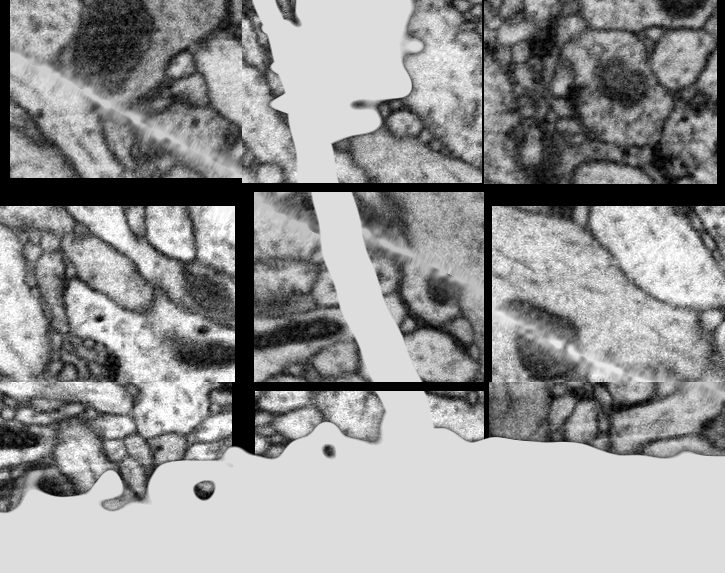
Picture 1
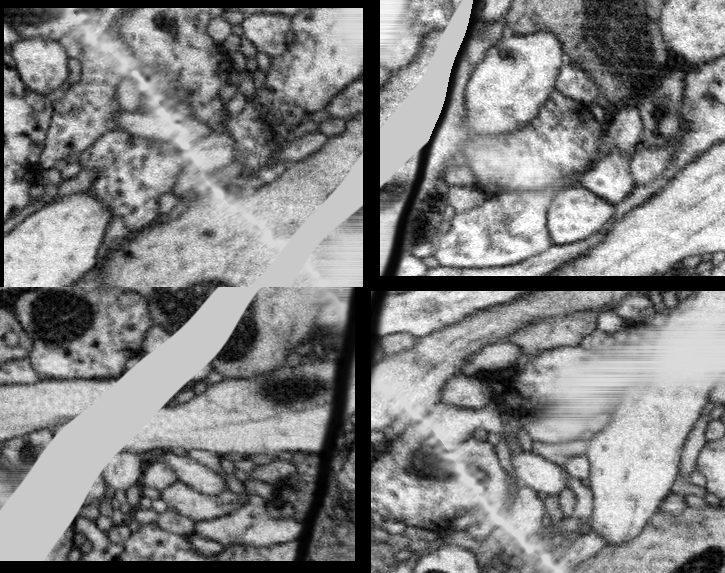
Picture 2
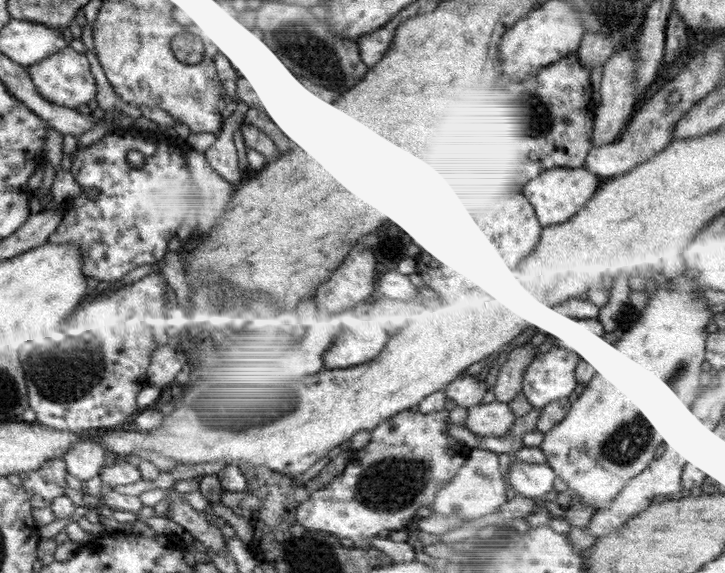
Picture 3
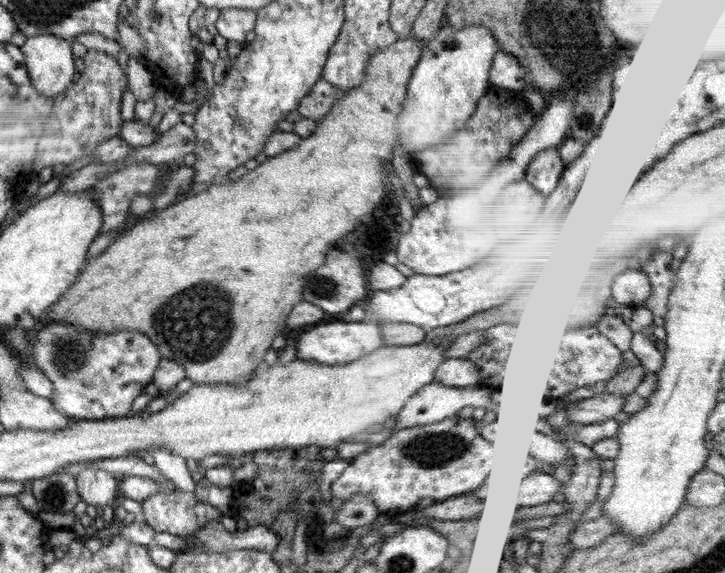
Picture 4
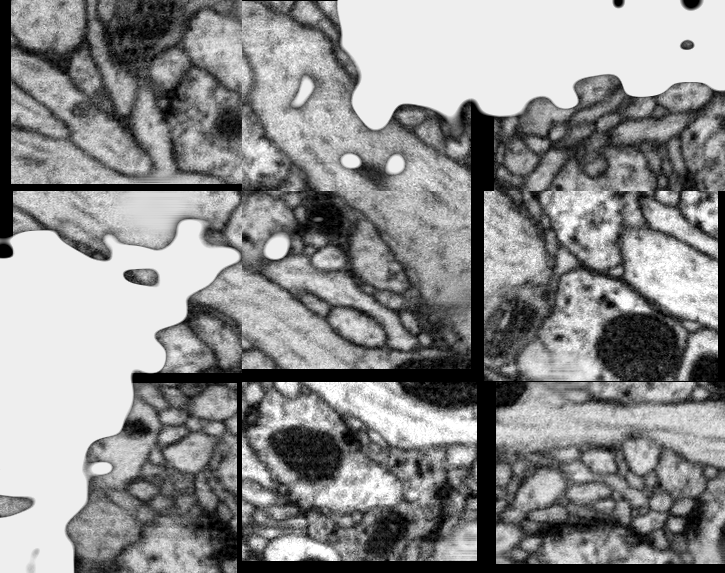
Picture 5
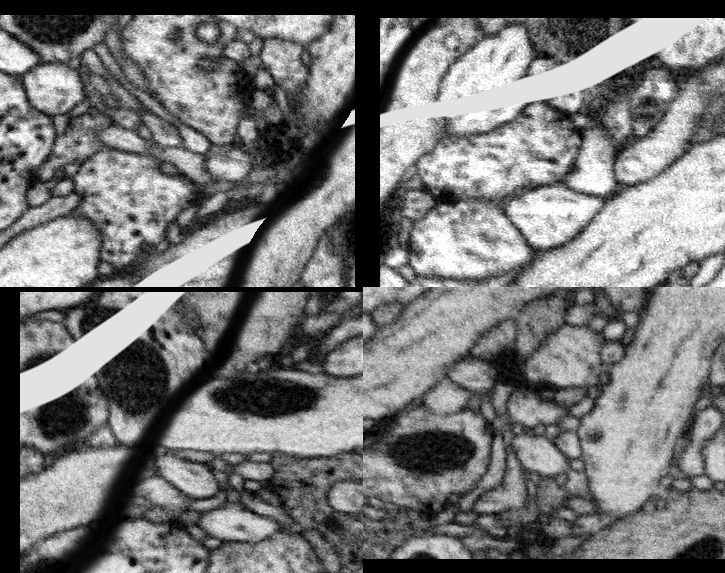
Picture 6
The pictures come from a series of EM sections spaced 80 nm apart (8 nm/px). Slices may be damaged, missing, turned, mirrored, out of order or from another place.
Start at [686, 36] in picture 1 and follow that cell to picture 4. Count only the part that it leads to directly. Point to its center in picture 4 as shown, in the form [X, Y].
[48, 60]

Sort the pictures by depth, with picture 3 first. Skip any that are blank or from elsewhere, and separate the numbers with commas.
3, 5, 6, 2, 4, 1

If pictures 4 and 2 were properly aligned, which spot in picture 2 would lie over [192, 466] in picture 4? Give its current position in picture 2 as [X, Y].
[226, 457]

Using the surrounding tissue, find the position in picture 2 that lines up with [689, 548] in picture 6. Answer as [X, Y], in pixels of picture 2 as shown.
[692, 561]

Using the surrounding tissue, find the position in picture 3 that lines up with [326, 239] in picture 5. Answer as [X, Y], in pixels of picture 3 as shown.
[392, 266]

